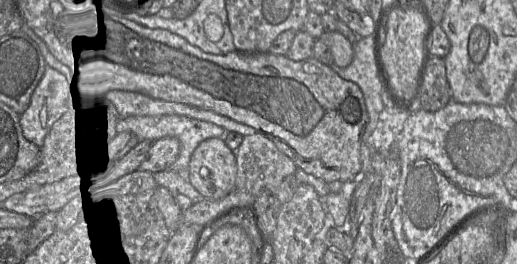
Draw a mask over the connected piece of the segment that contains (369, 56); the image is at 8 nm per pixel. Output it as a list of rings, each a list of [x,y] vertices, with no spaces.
[[[372,36],[360,37],[353,44],[353,60],[347,67],[339,67],[334,62],[330,67],[343,79],[357,84],[364,96],[368,122],[362,134],[362,146],[375,130],[379,114],[384,108],[382,88],[376,75],[372,50]]]

